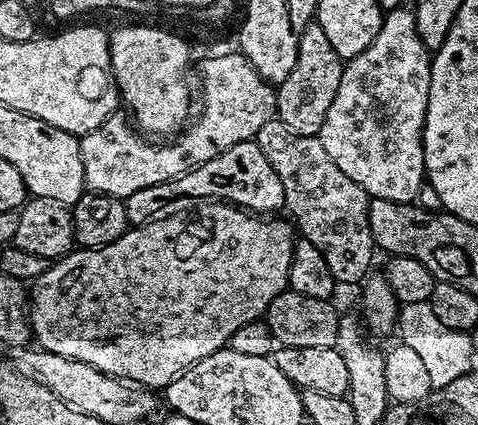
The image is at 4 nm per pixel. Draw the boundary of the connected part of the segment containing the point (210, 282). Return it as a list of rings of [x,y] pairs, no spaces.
[[[200,198],[193,204],[196,205],[185,212],[172,212],[169,216],[161,215],[156,218],[161,220],[153,219],[147,224],[129,227],[128,231],[122,234],[122,238],[106,246],[73,250],[67,256],[49,263],[48,269],[30,288],[30,332],[35,343],[48,352],[62,354],[62,358],[86,362],[102,370],[107,376],[116,376],[120,380],[127,380],[149,390],[163,390],[175,376],[182,374],[191,364],[225,347],[230,334],[234,334],[238,326],[246,326],[246,322],[261,319],[267,313],[270,302],[274,302],[274,298],[288,288],[292,251],[296,245],[293,225],[287,219],[284,221],[276,220],[280,218],[265,218],[263,215],[237,208],[235,204],[225,204],[222,200]]]

